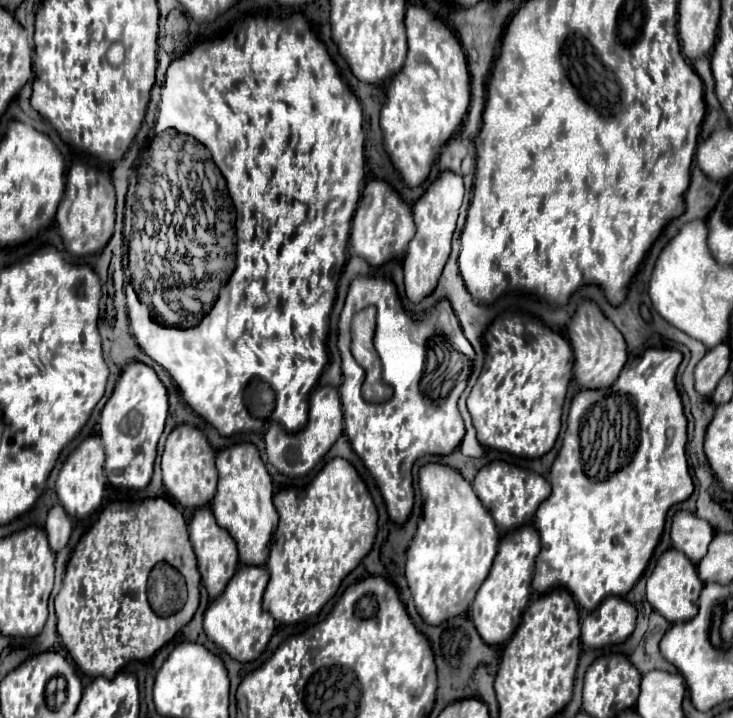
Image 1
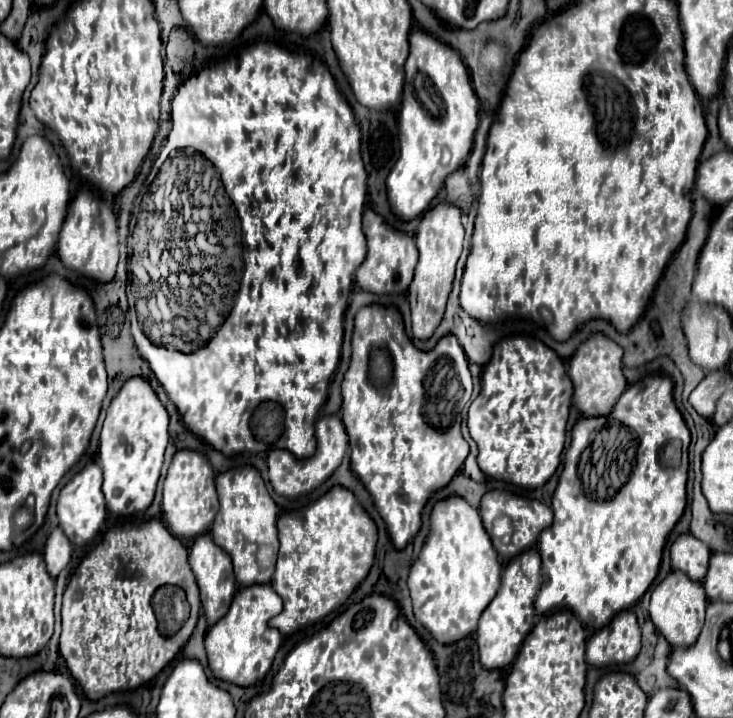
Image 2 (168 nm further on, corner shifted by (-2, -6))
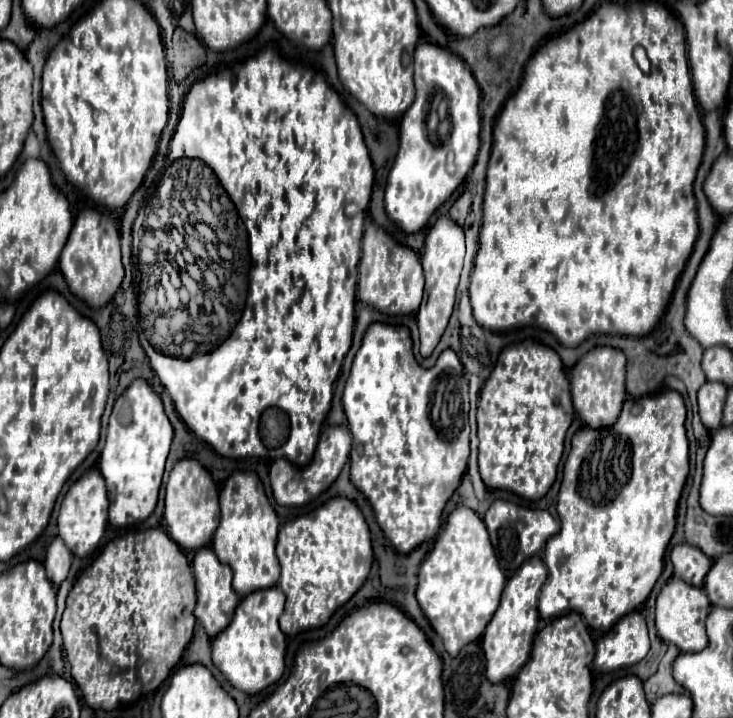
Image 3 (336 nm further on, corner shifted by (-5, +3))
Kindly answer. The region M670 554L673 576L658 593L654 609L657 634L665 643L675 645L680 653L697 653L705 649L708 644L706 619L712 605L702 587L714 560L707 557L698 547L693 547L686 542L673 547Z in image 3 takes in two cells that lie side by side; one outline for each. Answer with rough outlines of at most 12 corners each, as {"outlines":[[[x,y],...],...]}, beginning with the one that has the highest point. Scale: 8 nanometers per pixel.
{"outlines":[[[686,542],[670,554],[672,575],[702,588],[714,560]],[[669,578],[656,597],[659,637],[680,653],[708,644],[703,588]]]}

